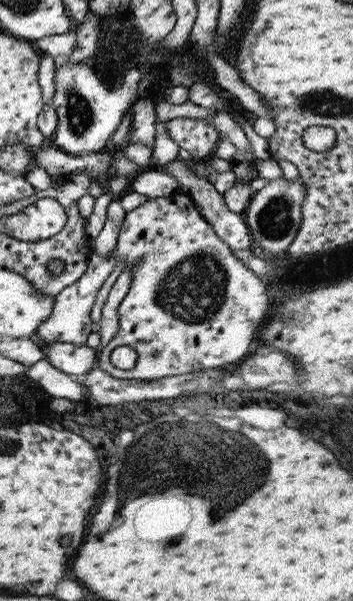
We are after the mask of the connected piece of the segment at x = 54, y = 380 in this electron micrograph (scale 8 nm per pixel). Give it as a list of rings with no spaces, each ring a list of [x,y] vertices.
[[[41,358],[37,363],[28,367],[27,371],[21,374],[23,379],[31,379],[37,383],[52,397],[76,401],[87,398],[85,385],[73,381],[69,374],[55,369],[47,359]]]

